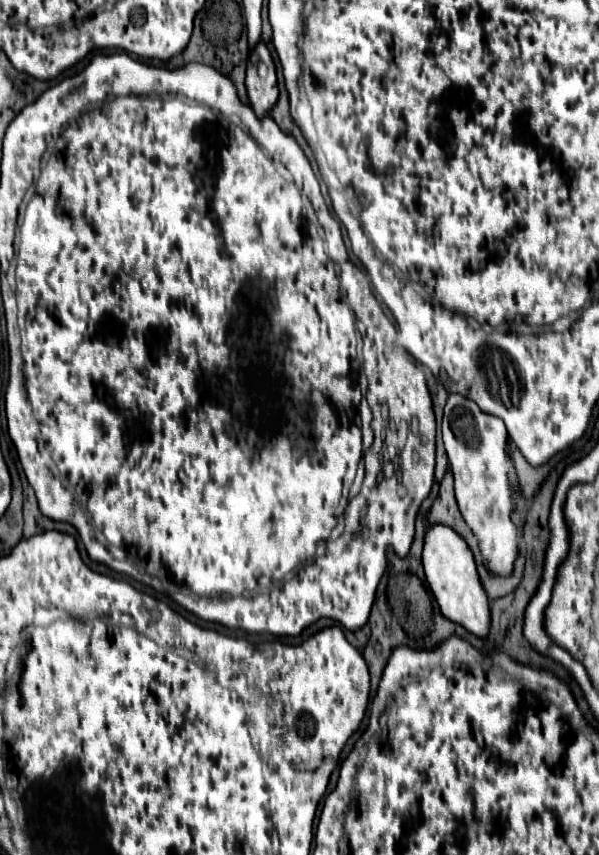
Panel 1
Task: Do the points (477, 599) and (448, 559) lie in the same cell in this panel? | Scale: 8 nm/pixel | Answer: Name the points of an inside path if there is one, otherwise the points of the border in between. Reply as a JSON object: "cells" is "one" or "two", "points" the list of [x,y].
{"cells":"one","points":[[459,580]]}

